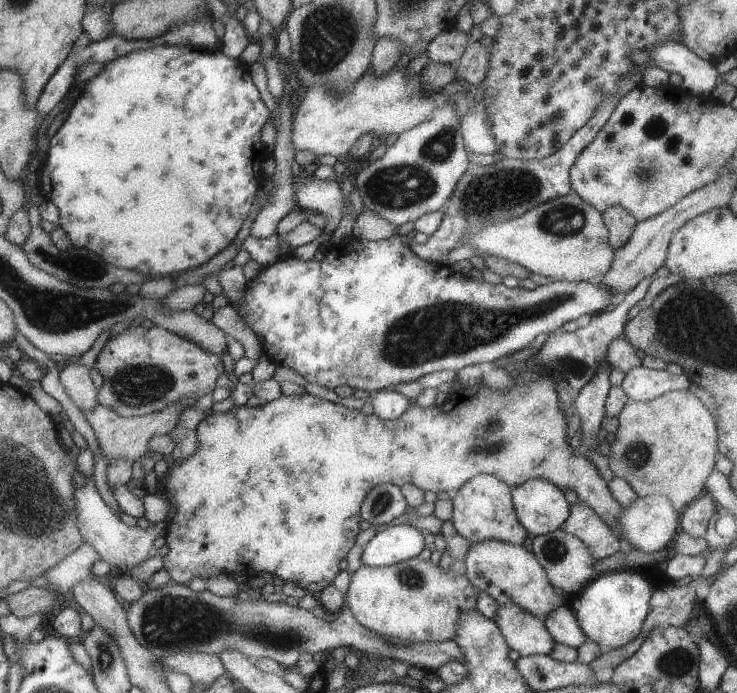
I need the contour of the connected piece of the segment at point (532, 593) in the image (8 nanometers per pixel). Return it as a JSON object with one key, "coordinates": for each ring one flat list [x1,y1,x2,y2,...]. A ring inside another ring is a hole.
{"coordinates":[[486,540,468,547,465,553,466,576,480,592,488,594,500,607,518,606,532,617,542,619,559,607,566,605,564,598,556,594,556,586,550,583,548,574,537,558,524,546,510,545,496,540]]}

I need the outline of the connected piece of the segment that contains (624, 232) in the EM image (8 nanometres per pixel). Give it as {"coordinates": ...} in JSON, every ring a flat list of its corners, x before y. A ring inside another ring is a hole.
{"coordinates":[[620,206,609,207,602,214,609,230,609,244,614,250,625,247,636,230,637,218]]}

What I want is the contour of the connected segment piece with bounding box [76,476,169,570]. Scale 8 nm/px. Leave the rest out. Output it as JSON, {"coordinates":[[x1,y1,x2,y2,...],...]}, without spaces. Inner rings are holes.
{"coordinates":[[85,476,84,484,77,489,76,502,77,525,81,536,100,554,104,561,113,566,114,570,134,567,149,559,148,553,153,548,153,542,157,538,165,536,169,528,169,523,166,521,150,526,146,530,136,526,130,527,122,522,119,516,102,500,102,496,96,488,94,476]]}

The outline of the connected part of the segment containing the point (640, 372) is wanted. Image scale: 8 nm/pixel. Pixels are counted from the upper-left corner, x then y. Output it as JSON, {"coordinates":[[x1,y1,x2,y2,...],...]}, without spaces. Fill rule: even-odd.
{"coordinates":[[634,368,626,374,622,390,634,401,650,401,669,391,689,389,691,383,686,374,673,375,665,370]]}

